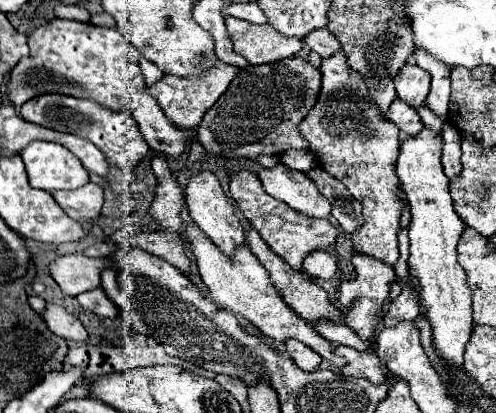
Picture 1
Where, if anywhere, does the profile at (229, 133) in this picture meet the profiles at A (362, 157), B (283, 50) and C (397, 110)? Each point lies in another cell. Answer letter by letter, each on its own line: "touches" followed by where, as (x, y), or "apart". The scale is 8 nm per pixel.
A: touches (310, 110)
B: touches (272, 62)
C: apart

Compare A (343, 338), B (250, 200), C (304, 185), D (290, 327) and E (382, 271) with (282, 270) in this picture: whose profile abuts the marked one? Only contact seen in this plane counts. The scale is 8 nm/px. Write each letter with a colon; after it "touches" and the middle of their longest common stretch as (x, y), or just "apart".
A: touches (326, 320)
B: touches (275, 252)
C: apart
D: touches (273, 285)
E: touches (340, 316)

